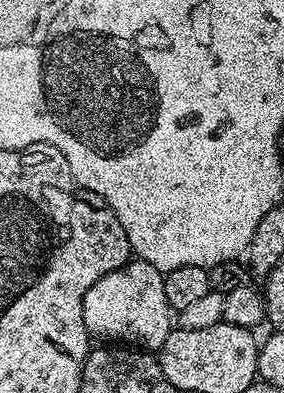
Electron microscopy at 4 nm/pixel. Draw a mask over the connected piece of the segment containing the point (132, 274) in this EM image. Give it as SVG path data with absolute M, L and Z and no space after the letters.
M134 258L123 268L112 270L96 282L84 294L84 326L90 331L91 337L103 336L106 342L121 342L126 346L137 346L142 350L161 349L162 343L172 331L172 310L168 306L168 297L164 295L164 276L148 262Z

